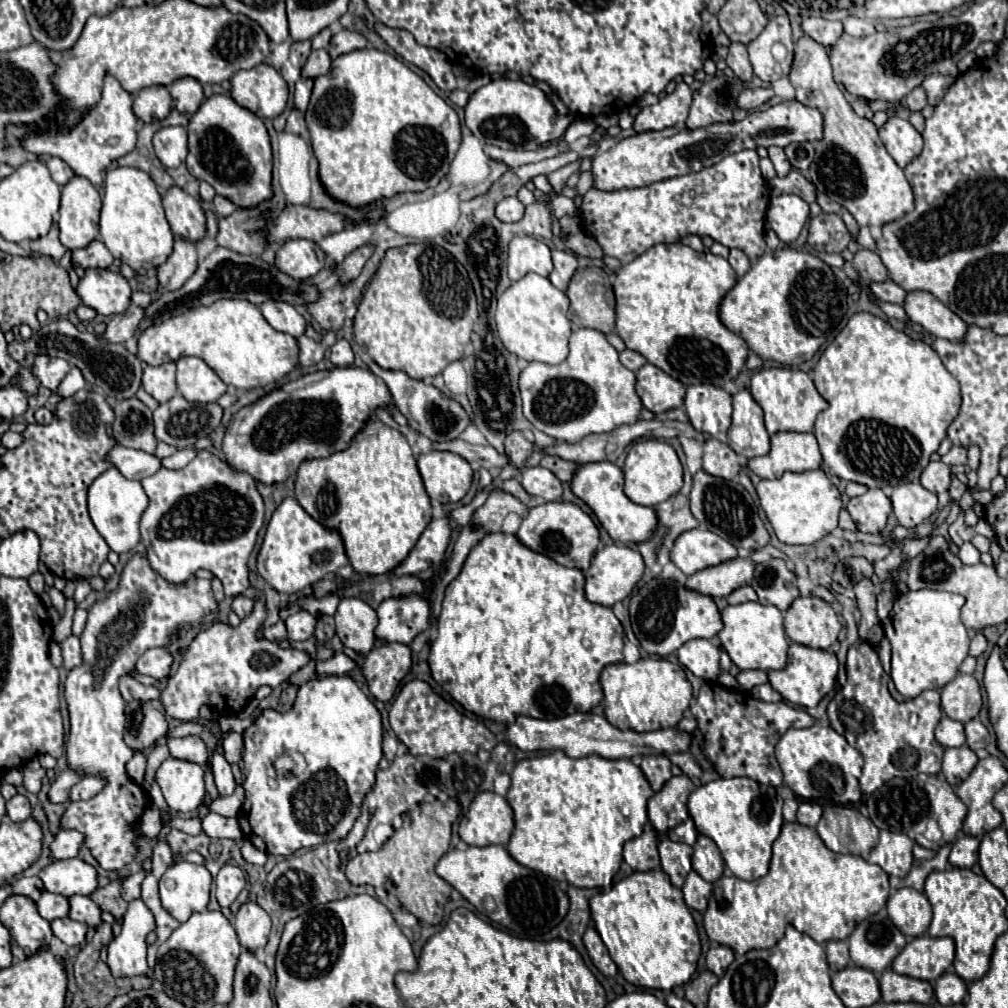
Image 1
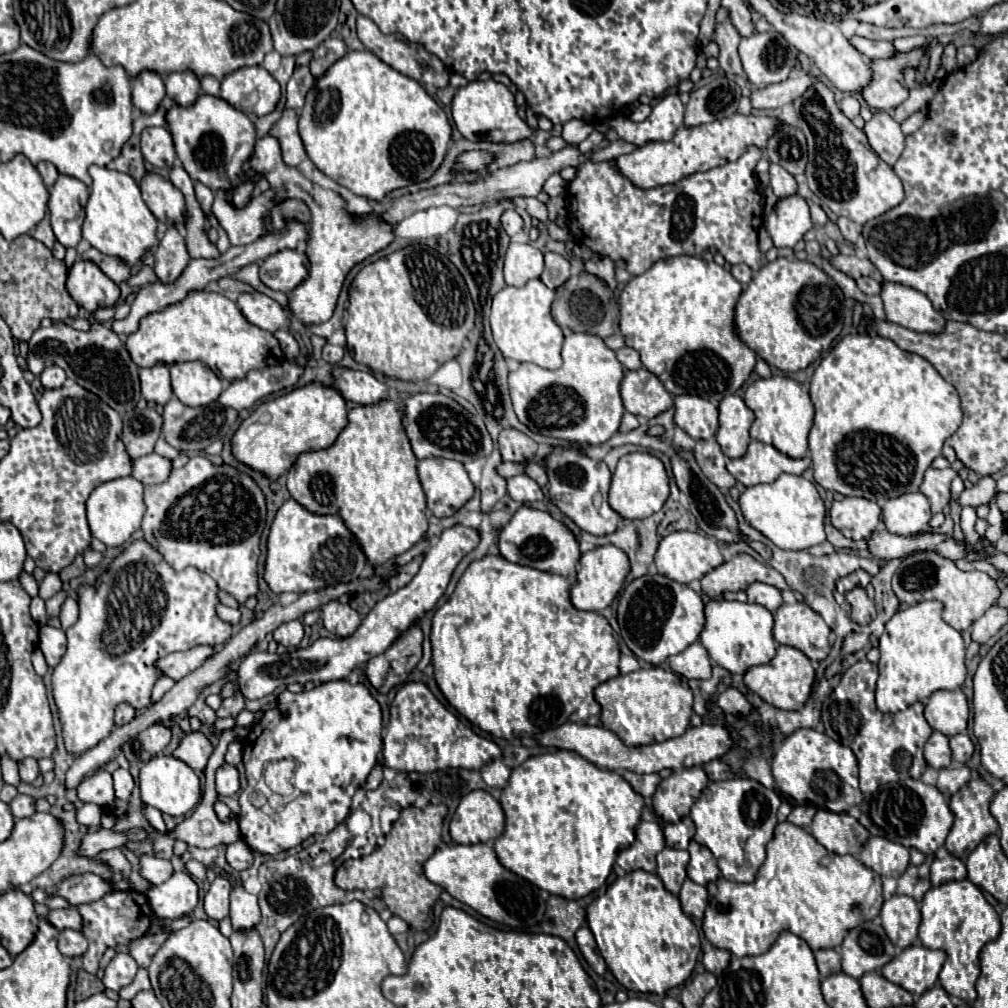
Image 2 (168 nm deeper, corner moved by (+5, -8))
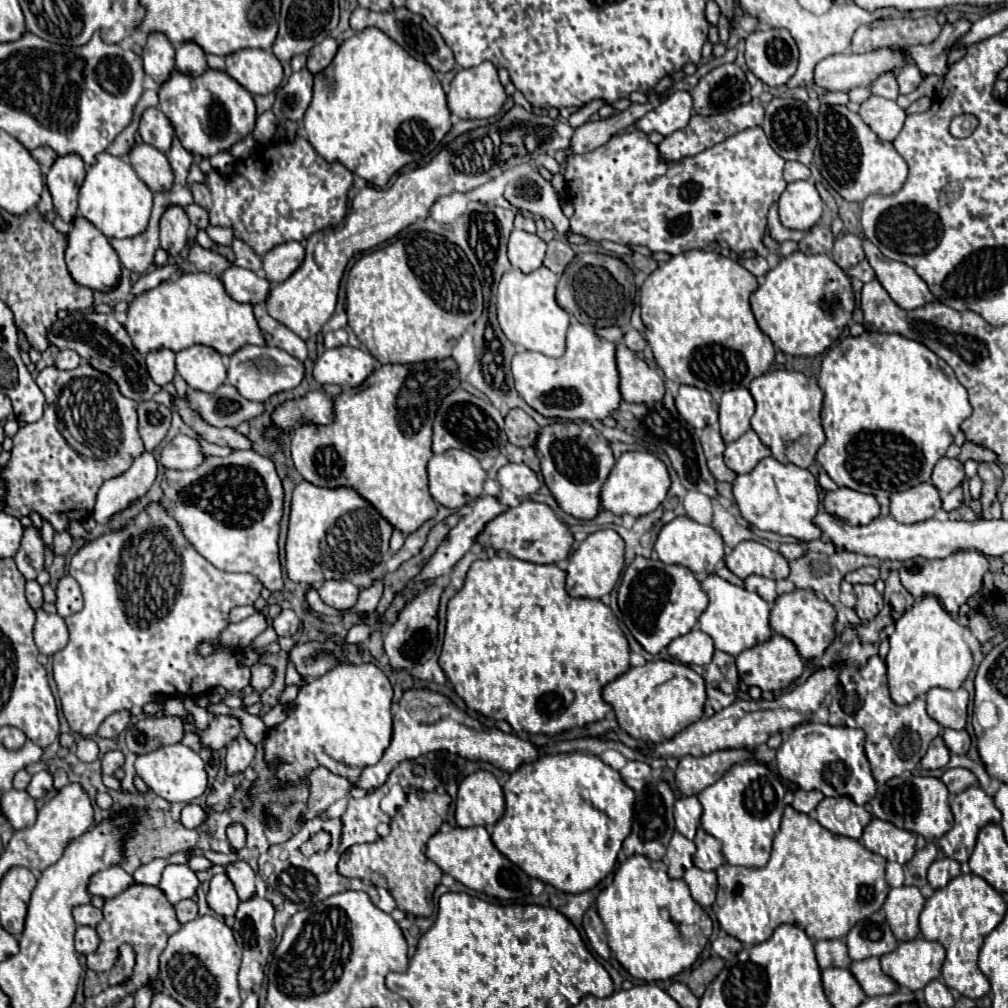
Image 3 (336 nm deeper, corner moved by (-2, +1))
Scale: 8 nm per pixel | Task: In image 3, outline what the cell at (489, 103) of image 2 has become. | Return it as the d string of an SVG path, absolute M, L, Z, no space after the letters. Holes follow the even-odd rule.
M491 61L461 69L447 93L449 111L461 119L489 119L501 111L505 99L507 93Z

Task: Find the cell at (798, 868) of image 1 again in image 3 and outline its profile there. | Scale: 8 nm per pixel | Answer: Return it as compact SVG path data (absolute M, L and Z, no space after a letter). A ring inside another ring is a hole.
M791 805L785 807L781 827L773 839L771 859L765 867L735 867L723 863L717 869L719 891L713 911L725 933L739 939L745 945L757 945L771 937L773 929L789 923L797 925L807 933L809 939L841 939L849 929L879 911L887 899L889 885L885 881L885 859L881 855L865 849L857 839L835 835L829 829L821 827L815 819L805 813L795 811Z

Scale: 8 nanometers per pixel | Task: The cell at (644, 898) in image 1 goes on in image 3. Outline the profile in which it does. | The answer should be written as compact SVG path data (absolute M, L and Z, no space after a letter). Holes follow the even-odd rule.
M631 855L625 863L619 865L613 885L601 891L597 897L597 913L607 929L609 947L615 953L617 961L635 979L643 981L665 981L685 969L691 969L691 965L707 945L713 927L711 917L705 913L705 909L693 901L687 883L683 879L669 879L665 863L653 861L645 855Z

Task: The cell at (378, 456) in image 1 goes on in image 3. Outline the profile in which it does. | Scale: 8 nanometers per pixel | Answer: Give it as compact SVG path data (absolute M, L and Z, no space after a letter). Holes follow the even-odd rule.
M447 357L443 361L427 361L427 363L407 363L407 365L379 365L373 375L369 375L369 379L365 379L365 383L361 383L361 387L351 387L351 389L343 389L341 395L337 395L333 399L333 421L329 425L315 425L315 423L301 423L299 427L295 427L293 433L293 441L291 441L291 453L293 453L293 461L297 471L303 475L303 479L307 479L313 485L319 487L353 487L361 497L365 497L387 521L391 521L391 525L403 533L413 533L417 531L417 527L421 527L421 523L425 523L427 519L437 515L437 505L433 501L433 497L429 495L427 489L427 461L431 459L433 451L431 451L431 435L433 435L433 415L437 409L437 403L441 403L441 397L449 395L449 391L455 391L457 387L461 387L461 377L459 377L459 369L457 363L453 361L453 357Z

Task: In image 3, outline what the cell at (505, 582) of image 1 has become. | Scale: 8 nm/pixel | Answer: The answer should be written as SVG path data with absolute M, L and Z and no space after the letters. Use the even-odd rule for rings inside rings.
M497 553L493 559L475 561L463 589L449 601L439 665L471 711L507 721L515 733L559 735L601 721L611 711L601 691L631 667L629 653L629 643L613 611L601 601L571 599L565 591L563 569L555 563L537 565Z

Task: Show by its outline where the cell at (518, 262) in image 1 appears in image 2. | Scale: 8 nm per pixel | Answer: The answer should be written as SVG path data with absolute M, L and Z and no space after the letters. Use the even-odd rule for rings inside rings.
M512 242L504 258L504 278L508 286L522 286L544 272L544 256L532 244Z

